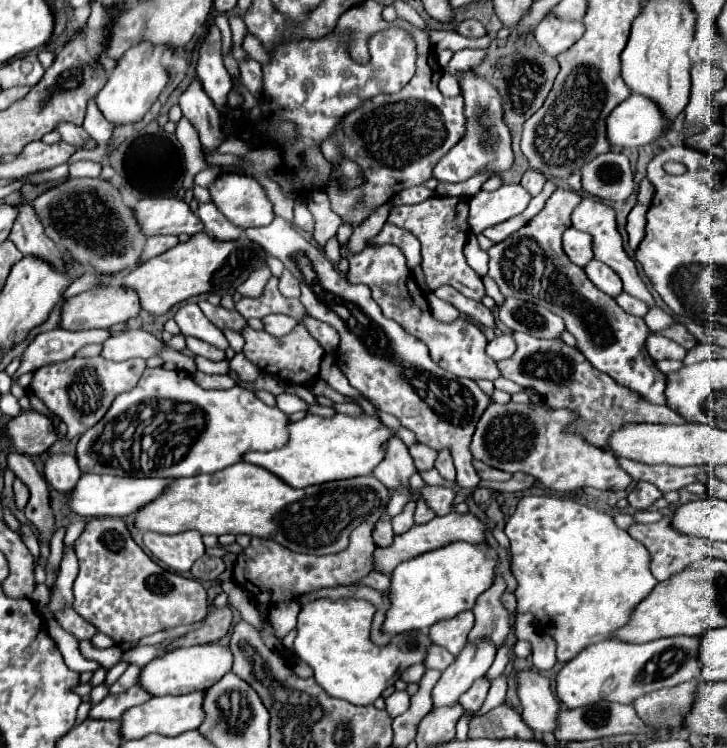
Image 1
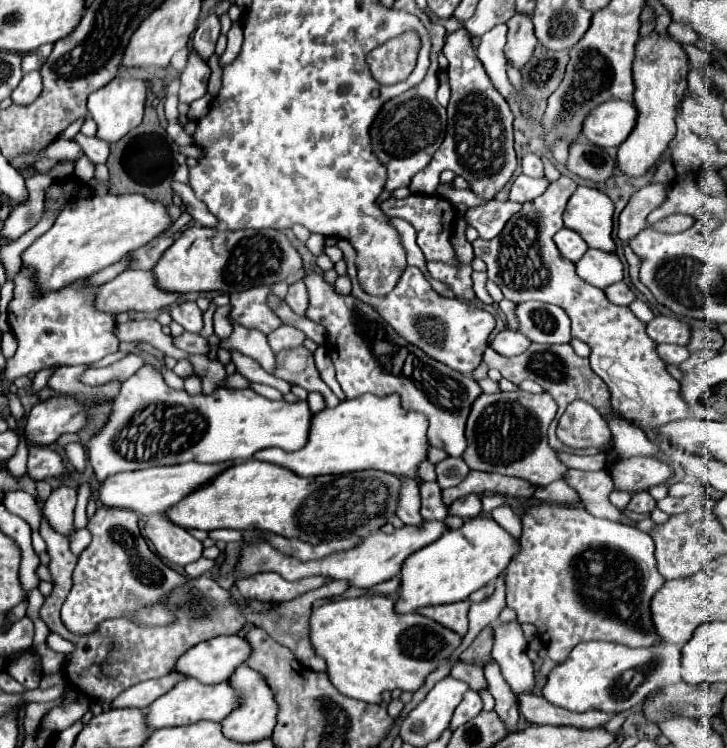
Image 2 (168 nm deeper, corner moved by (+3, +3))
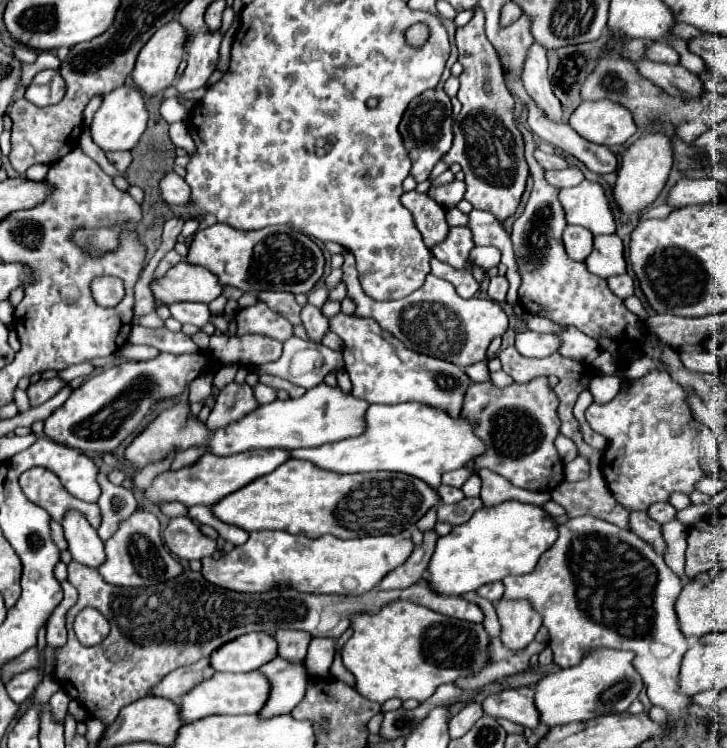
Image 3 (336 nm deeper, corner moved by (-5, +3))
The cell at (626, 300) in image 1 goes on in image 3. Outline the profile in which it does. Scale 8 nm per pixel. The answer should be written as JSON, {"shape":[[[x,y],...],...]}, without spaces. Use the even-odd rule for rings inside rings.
{"shape":[[[628,273],[610,277],[608,287],[610,287],[610,291],[612,291],[616,297],[620,297],[620,299],[628,299],[630,295],[634,295],[634,281],[632,281],[632,277],[630,277]]]}

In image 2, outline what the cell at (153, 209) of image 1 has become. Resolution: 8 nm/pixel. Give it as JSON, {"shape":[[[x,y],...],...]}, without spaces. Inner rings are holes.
{"shape":[[[102,195],[66,203],[52,229],[38,237],[22,255],[26,267],[36,269],[38,287],[62,289],[76,279],[86,279],[104,267],[120,261],[128,251],[140,249],[170,227],[166,207],[142,195]]]}

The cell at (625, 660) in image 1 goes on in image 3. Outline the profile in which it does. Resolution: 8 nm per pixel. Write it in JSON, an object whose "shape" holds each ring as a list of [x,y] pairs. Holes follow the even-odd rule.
{"shape":[[[598,647],[586,651],[584,659],[578,665],[546,675],[536,685],[536,707],[540,711],[542,723],[554,727],[572,721],[588,721],[600,715],[624,713],[630,703],[638,699],[638,693],[644,687],[644,681],[642,677],[638,677],[632,661],[634,653],[630,651]]]}

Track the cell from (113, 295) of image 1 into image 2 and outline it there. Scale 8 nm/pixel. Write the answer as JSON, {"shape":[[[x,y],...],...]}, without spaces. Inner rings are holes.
{"shape":[[[128,269],[116,279],[100,285],[96,305],[106,313],[116,315],[126,313],[130,309],[152,313],[170,307],[180,299],[180,293],[160,289],[158,281],[154,279],[156,277],[150,271]]]}

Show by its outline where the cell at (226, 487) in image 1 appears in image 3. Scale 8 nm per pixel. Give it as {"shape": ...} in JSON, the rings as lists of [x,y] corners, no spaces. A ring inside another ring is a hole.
{"shape":[[[290,459],[286,465],[280,465],[280,469],[274,469],[274,473],[250,481],[210,509],[220,521],[246,531],[282,529],[310,539],[322,535],[354,539],[368,535],[400,535],[404,527],[414,525],[438,503],[440,497],[434,489],[404,473],[340,475],[322,471],[308,461]]]}

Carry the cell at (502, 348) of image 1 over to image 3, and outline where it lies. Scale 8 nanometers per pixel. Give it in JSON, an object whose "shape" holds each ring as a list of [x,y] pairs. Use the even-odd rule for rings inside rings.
{"shape":[[[520,331],[516,333],[514,347],[518,353],[526,357],[548,357],[550,353],[556,353],[560,347],[558,337],[546,335],[546,333],[534,333],[534,331]]]}

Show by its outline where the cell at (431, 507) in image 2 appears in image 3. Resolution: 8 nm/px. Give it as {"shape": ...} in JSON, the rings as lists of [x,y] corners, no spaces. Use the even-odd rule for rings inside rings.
{"shape":[[[440,485],[438,489],[438,495],[440,495],[440,501],[442,503],[458,503],[464,499],[464,493],[458,489],[458,487],[450,487],[450,485]]]}

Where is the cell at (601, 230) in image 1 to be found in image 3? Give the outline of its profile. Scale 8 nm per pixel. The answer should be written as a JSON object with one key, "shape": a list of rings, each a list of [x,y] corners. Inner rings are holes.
{"shape":[[[582,181],[576,187],[560,189],[558,197],[566,211],[566,221],[570,225],[586,227],[594,235],[616,233],[614,213],[600,183]]]}

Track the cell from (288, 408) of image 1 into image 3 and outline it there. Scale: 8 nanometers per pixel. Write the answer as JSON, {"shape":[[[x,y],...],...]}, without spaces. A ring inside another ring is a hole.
{"shape":[[[258,383],[258,385],[254,387],[254,397],[256,397],[258,403],[272,403],[272,401],[276,399],[276,389]]]}

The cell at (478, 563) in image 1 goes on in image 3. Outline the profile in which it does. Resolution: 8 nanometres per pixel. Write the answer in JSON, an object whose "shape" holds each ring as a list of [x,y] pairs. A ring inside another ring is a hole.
{"shape":[[[520,501],[482,507],[468,523],[454,527],[448,535],[438,539],[426,581],[438,595],[464,595],[482,585],[502,581],[508,575],[530,573],[556,537],[556,523],[542,511],[542,507]]]}

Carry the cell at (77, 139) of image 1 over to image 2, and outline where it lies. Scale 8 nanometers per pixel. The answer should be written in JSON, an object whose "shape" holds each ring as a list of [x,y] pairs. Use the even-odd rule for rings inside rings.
{"shape":[[[78,133],[74,139],[78,141],[78,145],[82,147],[82,151],[88,155],[88,159],[90,159],[92,163],[106,163],[106,159],[108,159],[108,155],[110,155],[108,143],[98,141],[96,137],[86,137],[86,135],[82,135],[82,133]]]}

